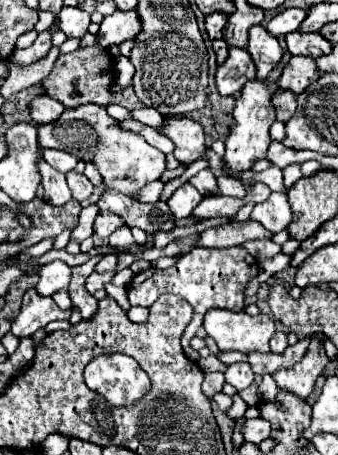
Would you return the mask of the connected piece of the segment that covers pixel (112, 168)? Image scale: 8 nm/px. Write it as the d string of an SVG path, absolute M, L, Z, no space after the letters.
M80 105L76 109L66 109L58 121L38 127L38 143L42 149L60 149L76 155L84 163L94 163L106 189L116 189L132 199L142 185L160 179L166 169L164 153L152 147L140 133L124 129L120 121L112 119L102 105Z

